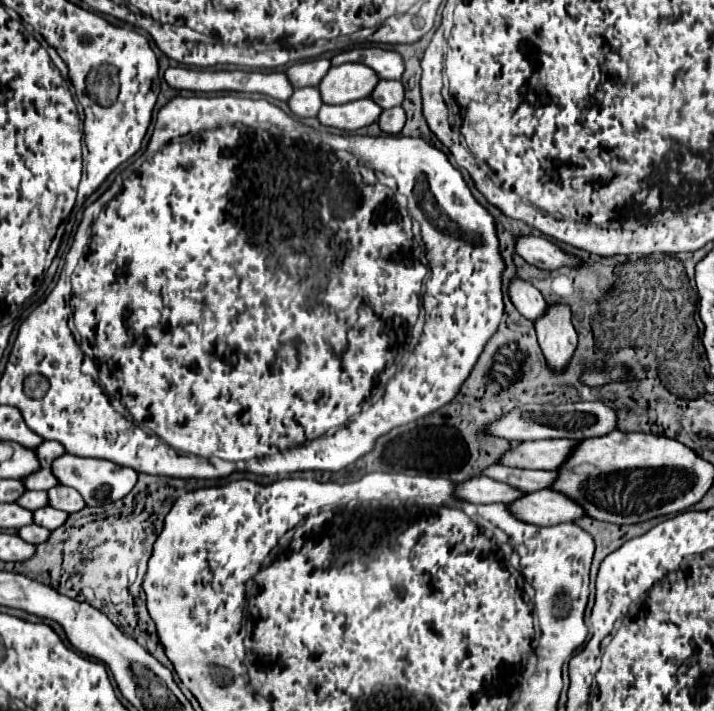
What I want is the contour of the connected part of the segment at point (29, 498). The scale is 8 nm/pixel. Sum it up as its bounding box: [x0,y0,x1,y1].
[17,492,47,510]

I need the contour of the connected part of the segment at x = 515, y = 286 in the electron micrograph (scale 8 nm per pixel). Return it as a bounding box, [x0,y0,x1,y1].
[509,280,547,322]

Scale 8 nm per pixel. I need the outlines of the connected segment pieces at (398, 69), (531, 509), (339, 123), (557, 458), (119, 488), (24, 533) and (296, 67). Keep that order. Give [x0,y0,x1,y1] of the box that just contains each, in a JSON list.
[[331,46,405,80],[509,490,585,526],[317,98,383,130],[501,440,579,470],[53,454,137,506],[19,524,51,544],[287,58,331,88]]

